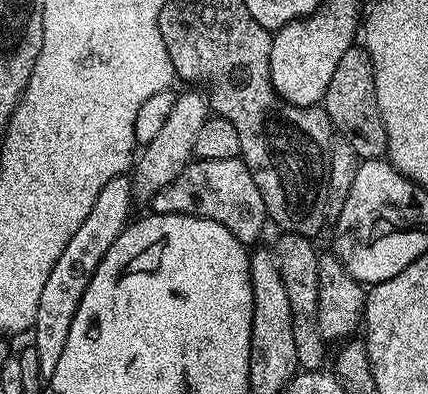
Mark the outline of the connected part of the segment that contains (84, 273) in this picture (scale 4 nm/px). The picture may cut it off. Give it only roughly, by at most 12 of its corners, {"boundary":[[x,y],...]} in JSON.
{"boundary":[[113,177],[69,237],[37,301],[45,377],[77,305],[132,218],[132,180]]}

